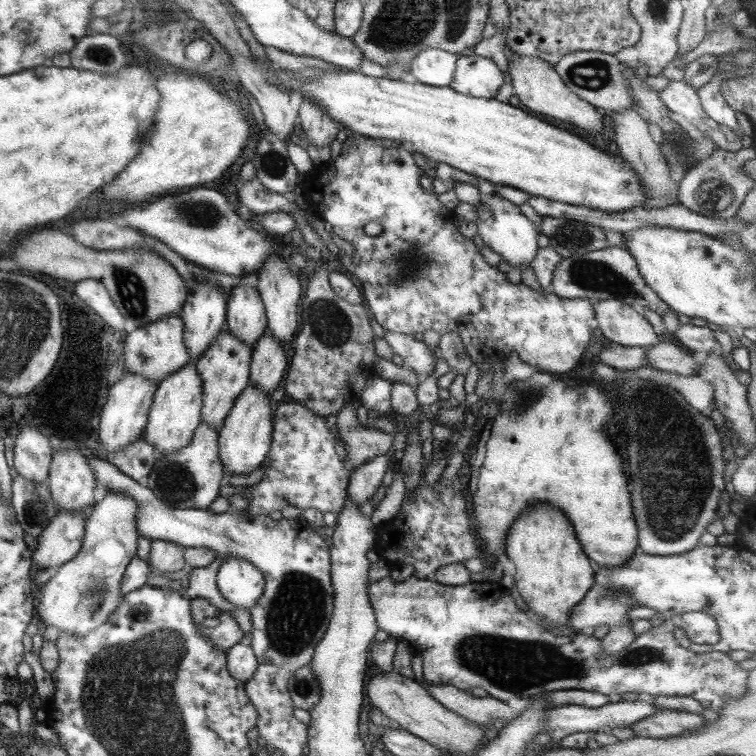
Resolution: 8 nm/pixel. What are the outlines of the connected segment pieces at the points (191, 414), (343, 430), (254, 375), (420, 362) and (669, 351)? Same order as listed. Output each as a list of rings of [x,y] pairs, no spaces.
[[[184,365],[180,370],[169,374],[156,385],[143,435],[149,444],[153,444],[157,455],[171,454],[173,450],[181,450],[181,447],[189,444],[194,430],[200,423],[201,384],[194,366]]]
[[[344,405],[335,414],[335,419],[339,439],[347,451],[347,457],[342,459],[347,473],[353,473],[355,466],[365,462],[367,458],[388,455],[392,435],[379,429],[359,425],[349,405]]]
[[[265,330],[253,346],[248,381],[270,395],[284,379],[287,360],[287,351]]]
[[[386,332],[384,339],[391,347],[393,353],[404,361],[418,380],[423,380],[431,375],[437,366],[434,354],[423,342],[415,340],[413,335],[403,335],[395,332]]]
[[[665,342],[646,348],[647,366],[665,372],[675,372],[680,376],[696,376],[702,368],[702,357],[685,354],[682,349],[675,344],[665,344]]]

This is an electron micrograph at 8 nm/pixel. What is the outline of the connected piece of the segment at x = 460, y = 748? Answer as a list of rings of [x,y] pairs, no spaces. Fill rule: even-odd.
[[[373,671],[367,672],[364,685],[365,698],[374,708],[378,708],[383,716],[387,716],[399,726],[437,747],[443,753],[452,751],[457,754],[469,754],[481,746],[483,730],[474,722],[467,720],[439,704],[419,683],[401,676],[399,673]]]

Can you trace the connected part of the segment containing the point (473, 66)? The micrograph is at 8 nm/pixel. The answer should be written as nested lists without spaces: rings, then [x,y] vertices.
[[[462,53],[456,59],[453,78],[448,86],[459,94],[493,99],[504,82],[503,77],[503,73],[488,57],[472,56],[471,60],[467,60]]]

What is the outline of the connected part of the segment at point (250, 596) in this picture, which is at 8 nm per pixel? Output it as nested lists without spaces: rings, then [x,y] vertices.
[[[231,558],[219,565],[216,586],[229,604],[249,610],[263,592],[264,580],[253,564]]]

